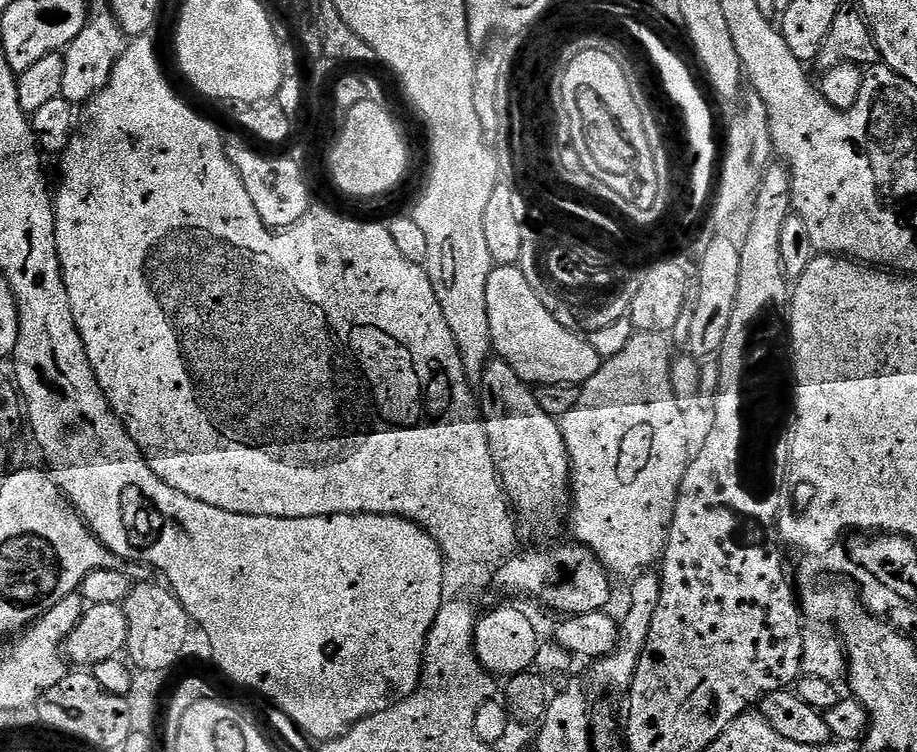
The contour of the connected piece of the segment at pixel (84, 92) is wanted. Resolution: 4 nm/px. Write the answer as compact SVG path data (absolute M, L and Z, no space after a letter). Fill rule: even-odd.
M93 7L82 34L78 34L78 38L74 38L74 42L70 42L70 46L62 53L66 74L62 74L61 97L67 99L73 106L83 105L90 100L106 86L125 47L124 31L120 28L120 23L113 18L111 11L107 7Z

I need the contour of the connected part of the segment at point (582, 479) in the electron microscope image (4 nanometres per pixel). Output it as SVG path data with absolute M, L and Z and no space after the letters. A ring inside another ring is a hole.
M657 334L633 335L632 343L626 345L621 352L607 357L606 366L601 367L600 375L594 377L591 382L583 385L582 399L574 410L566 418L566 439L568 441L568 462L572 466L570 477L570 504L576 513L573 514L572 532L575 543L585 544L590 550L594 550L600 563L609 573L617 572L620 576L635 577L637 574L651 569L663 557L664 547L668 541L668 527L672 525L674 506L678 498L678 490L682 486L682 478L688 469L690 448L688 452L688 424L684 421L685 409L678 402L678 398L672 389L672 362L674 348L669 337L656 336Z

